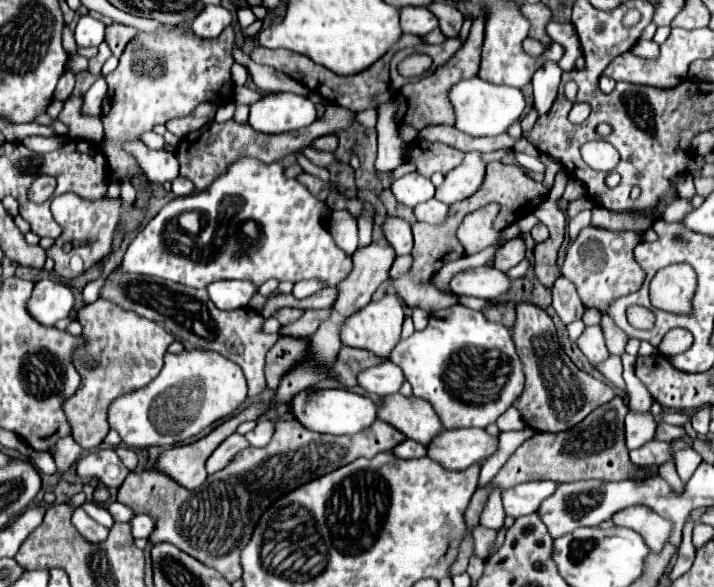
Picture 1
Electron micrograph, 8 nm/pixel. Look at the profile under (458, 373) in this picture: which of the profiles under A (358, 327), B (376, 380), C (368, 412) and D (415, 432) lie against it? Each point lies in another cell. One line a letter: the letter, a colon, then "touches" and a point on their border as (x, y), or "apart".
A: touches (393, 348)
B: touches (399, 367)
C: apart
D: touches (432, 408)

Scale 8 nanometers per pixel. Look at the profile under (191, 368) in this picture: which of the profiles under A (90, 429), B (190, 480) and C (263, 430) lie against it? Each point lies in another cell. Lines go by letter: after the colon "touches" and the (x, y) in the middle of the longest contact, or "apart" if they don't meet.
A: touches (133, 390)
B: touches (238, 411)
C: apart

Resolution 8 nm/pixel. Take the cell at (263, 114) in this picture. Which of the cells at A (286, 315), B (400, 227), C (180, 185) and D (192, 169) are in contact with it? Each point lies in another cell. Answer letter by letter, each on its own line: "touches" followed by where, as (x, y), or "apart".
A: apart
B: apart
C: apart
D: touches (278, 133)

